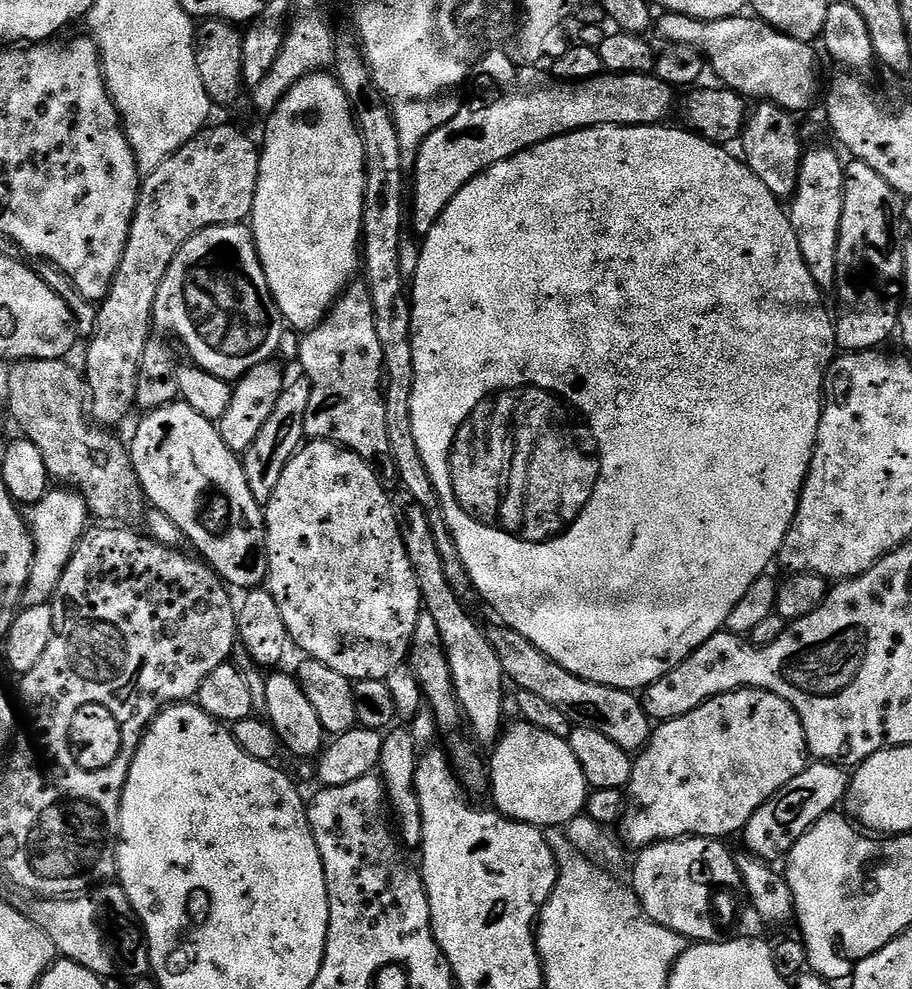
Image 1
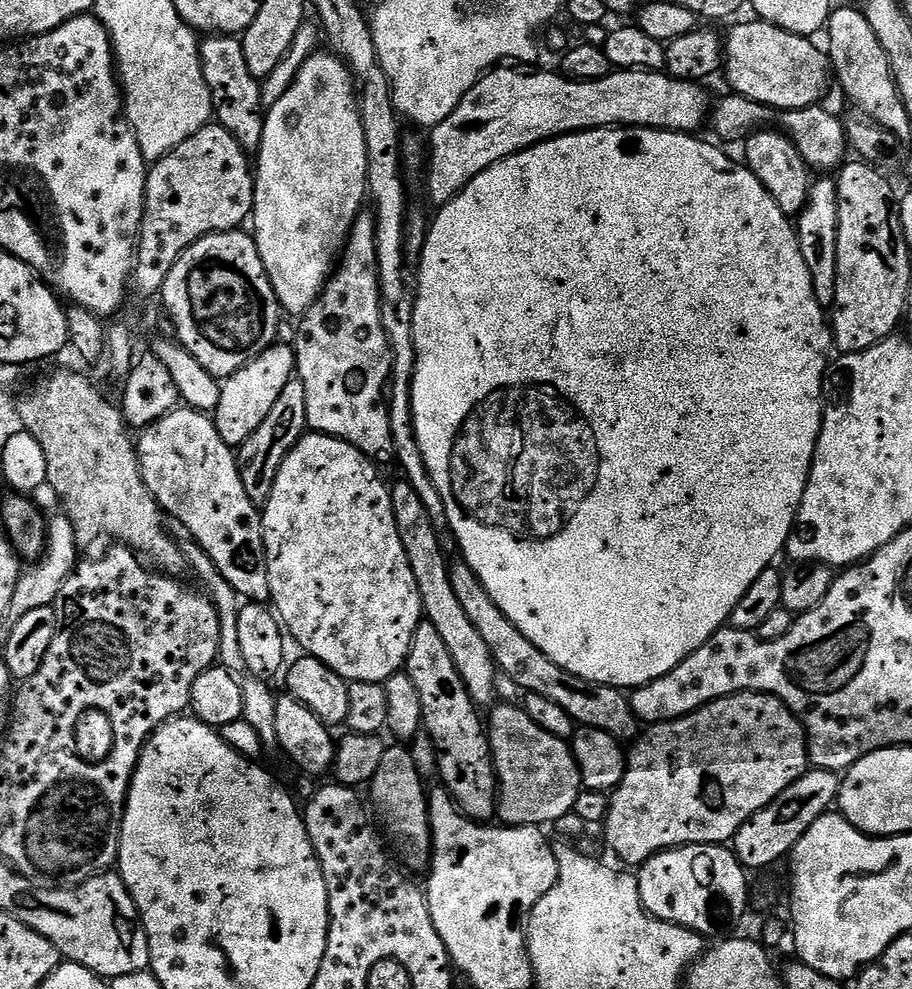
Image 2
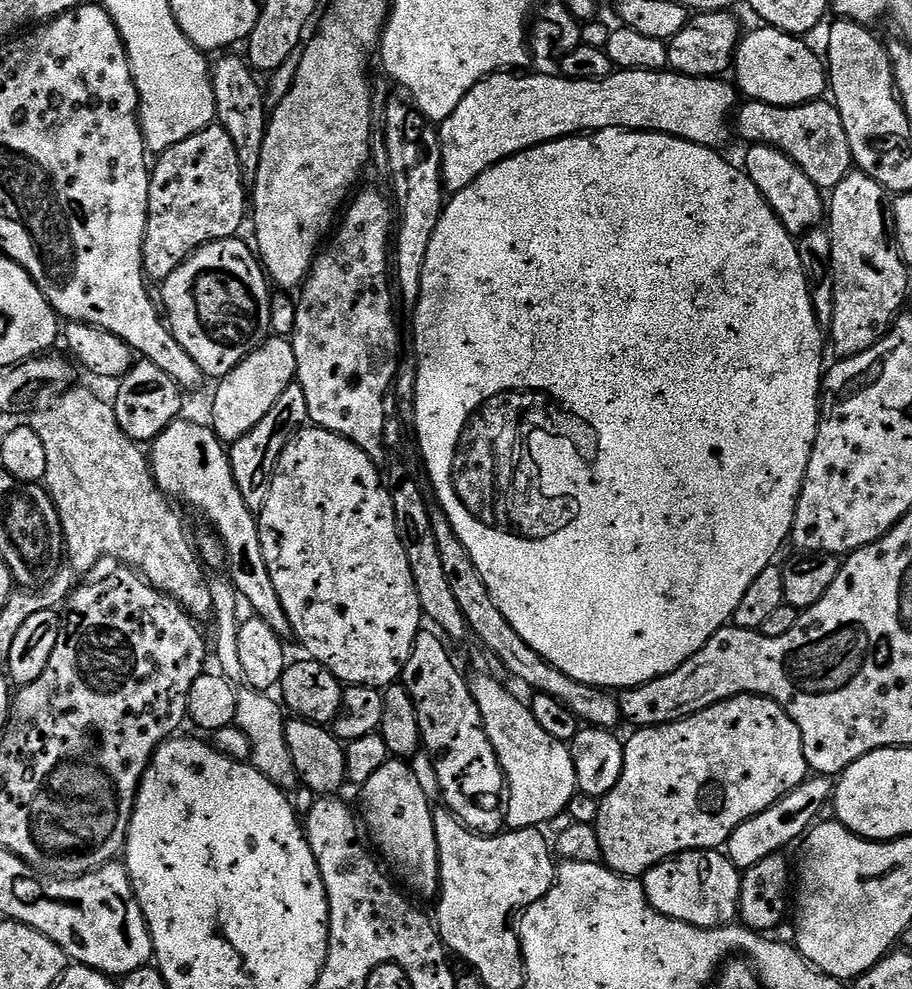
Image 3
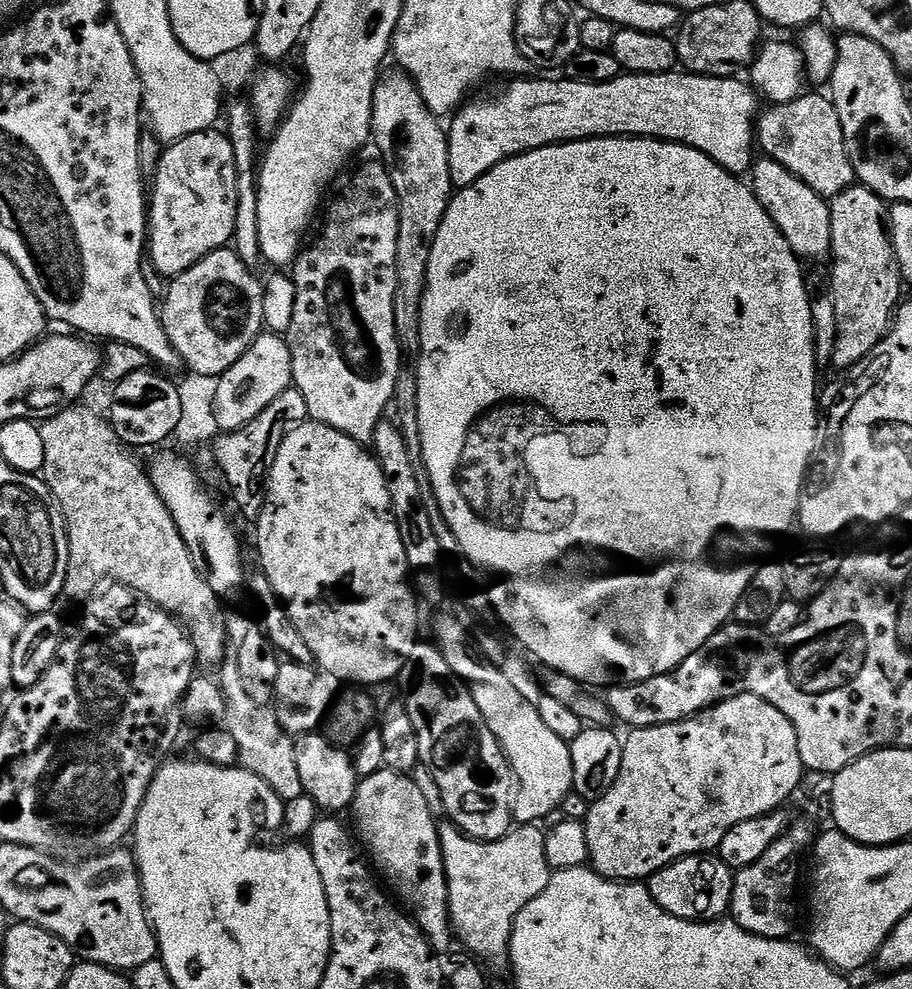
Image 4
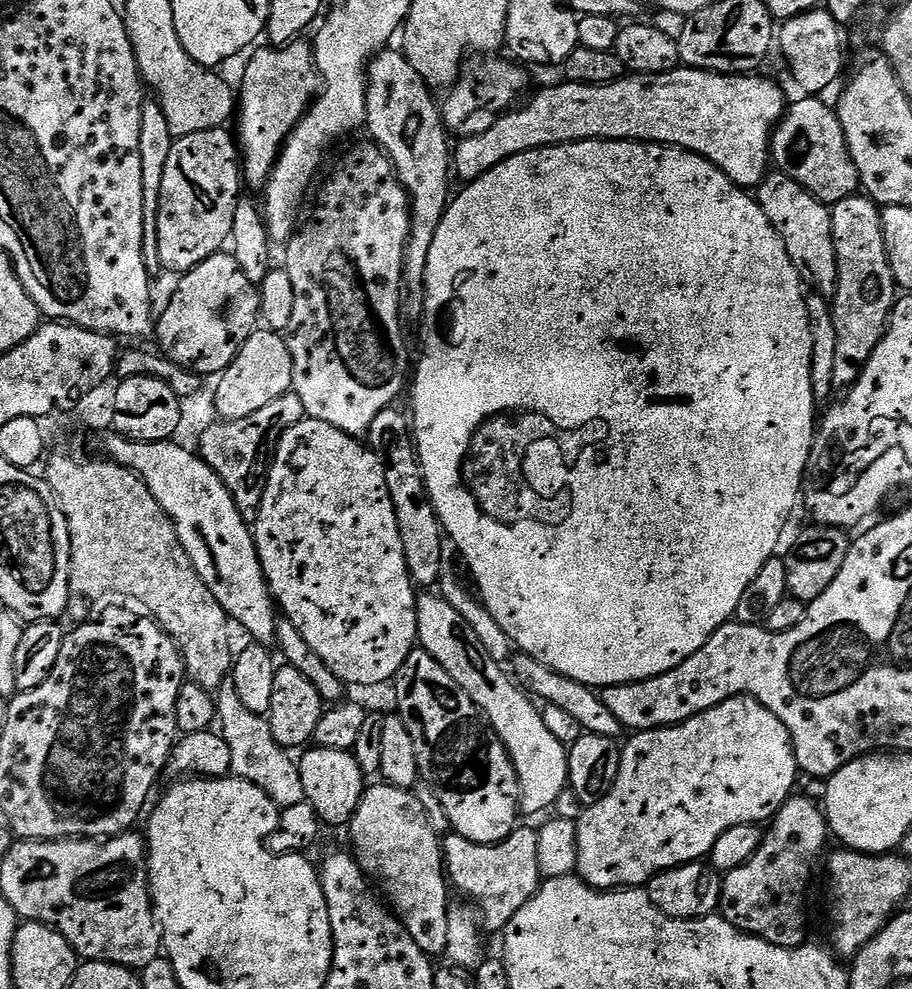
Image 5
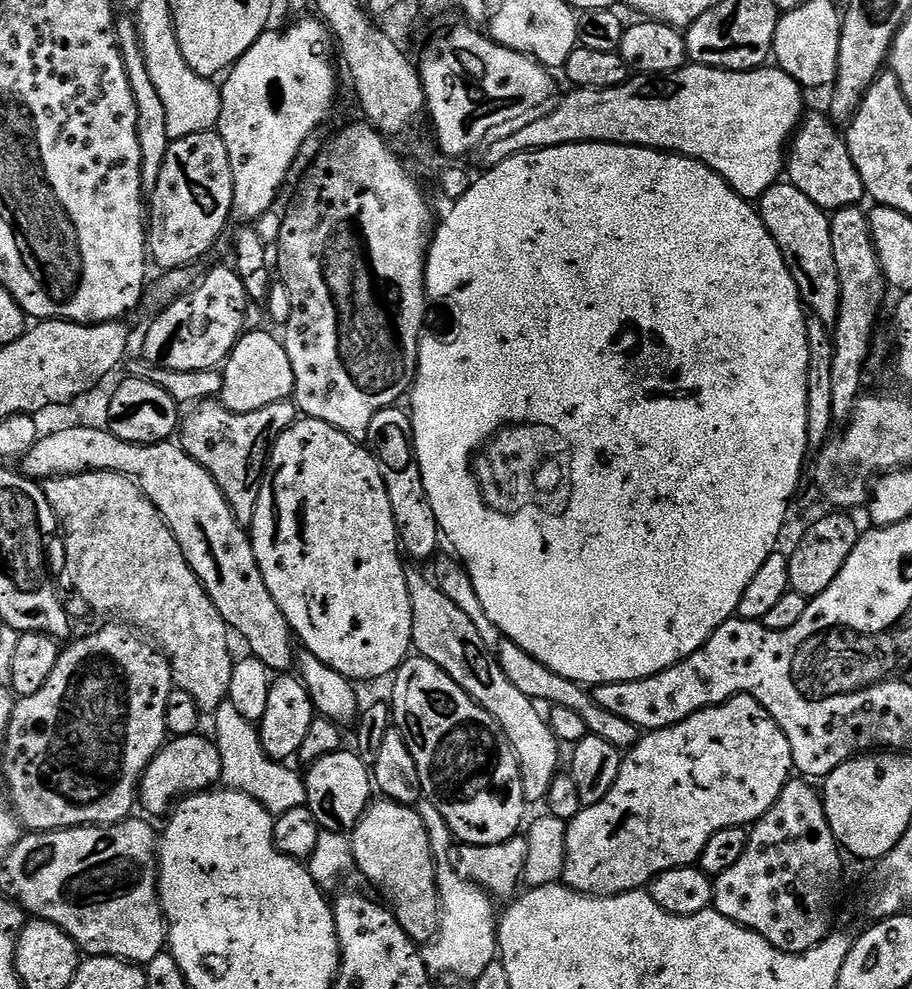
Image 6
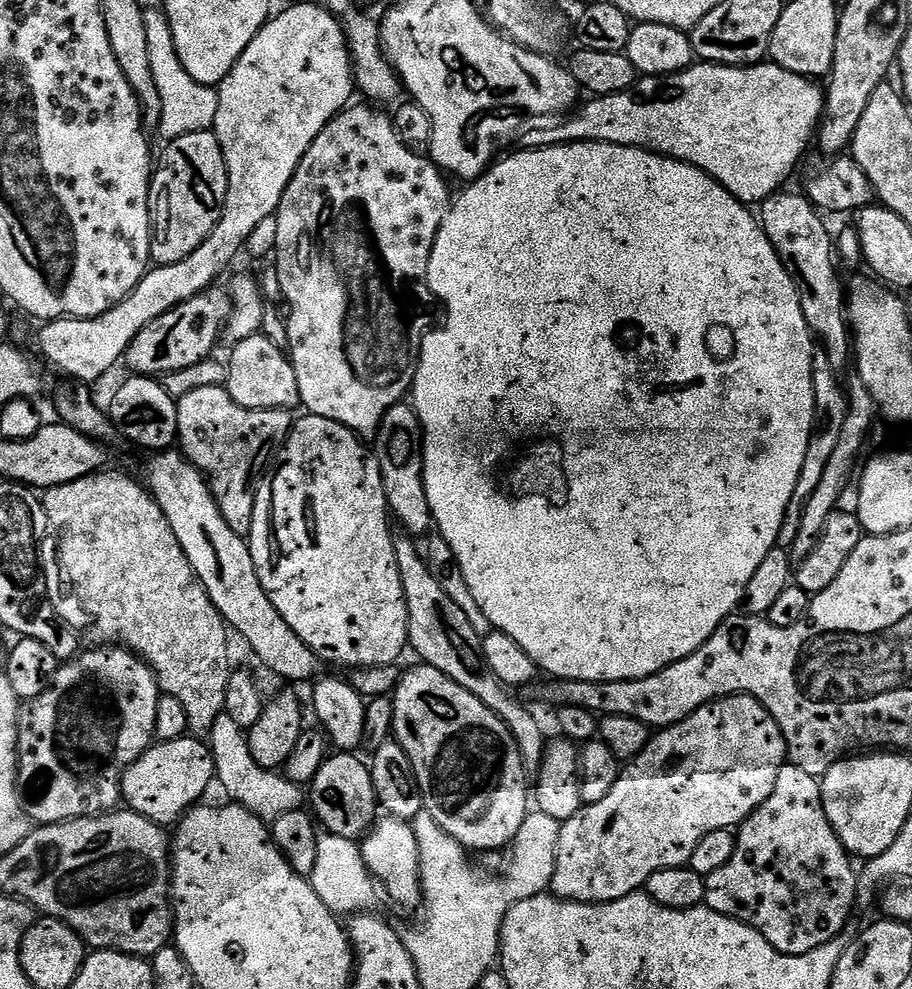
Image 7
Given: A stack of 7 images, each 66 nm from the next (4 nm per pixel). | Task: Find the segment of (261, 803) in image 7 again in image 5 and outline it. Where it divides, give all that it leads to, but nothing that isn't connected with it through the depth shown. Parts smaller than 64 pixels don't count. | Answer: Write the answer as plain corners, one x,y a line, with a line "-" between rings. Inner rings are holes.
231,678
225,680
215,698
218,731
226,738
226,746
230,746
231,775
254,782
254,786
266,790
281,810
305,803
299,763
288,757
291,755
281,744
274,742
274,730
270,730
267,719
245,706

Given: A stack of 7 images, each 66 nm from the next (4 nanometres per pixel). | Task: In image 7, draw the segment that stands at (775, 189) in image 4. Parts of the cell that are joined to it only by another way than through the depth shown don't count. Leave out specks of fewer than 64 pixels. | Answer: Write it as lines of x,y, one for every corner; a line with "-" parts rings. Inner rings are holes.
781,191
763,201
758,208
758,219
766,238
770,238
770,246
774,246
782,266
786,266
798,290
802,314
824,353
824,359
832,369
840,370
847,360
849,363
854,345
846,317
846,288
840,285
840,276
836,273
834,236
828,233
824,225
825,217
812,205
807,195
795,196
788,191

